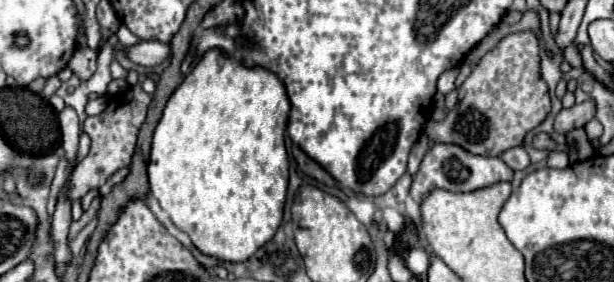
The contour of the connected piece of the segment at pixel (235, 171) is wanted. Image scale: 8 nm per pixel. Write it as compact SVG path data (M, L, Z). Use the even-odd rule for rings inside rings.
M217 49L205 53L201 61L195 65L193 73L189 73L183 83L177 87L177 91L169 97L169 103L163 111L163 117L155 129L153 135L153 145L151 145L151 157L147 165L147 175L149 175L149 193L159 201L161 209L169 215L173 225L179 231L185 231L193 245L203 253L211 255L223 263L237 263L237 261L247 261L259 247L263 247L269 239L273 239L281 219L283 219L283 205L285 205L285 195L287 195L287 181L289 181L289 161L287 161L287 151L285 151L285 123L289 115L289 99L285 93L283 83L279 77L267 69L255 67L247 69L241 65L239 59L225 57Z

